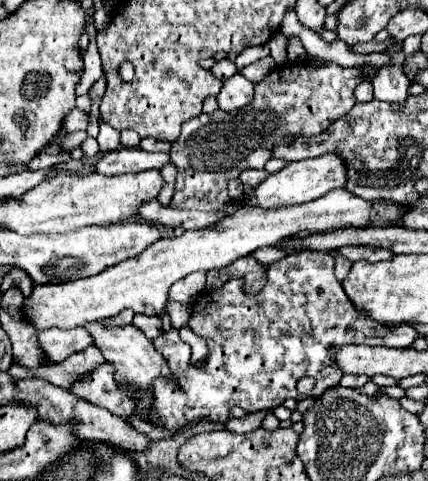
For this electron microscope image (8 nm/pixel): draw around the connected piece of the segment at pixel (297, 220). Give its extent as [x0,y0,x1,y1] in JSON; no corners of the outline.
[22,189,396,329]

